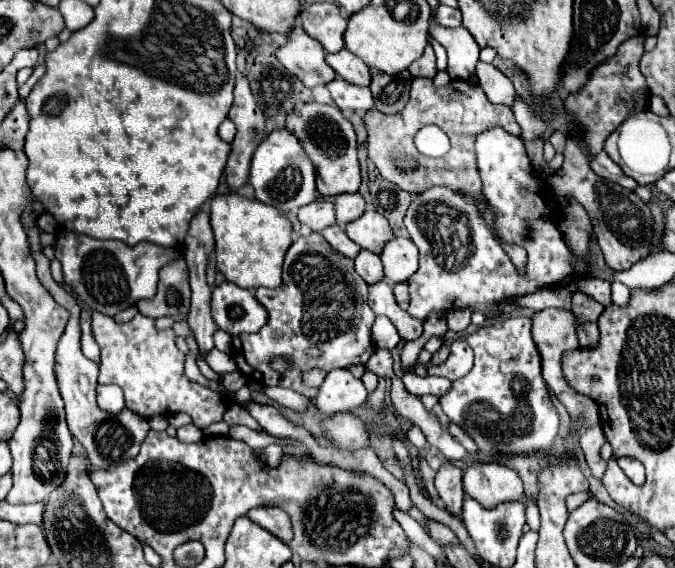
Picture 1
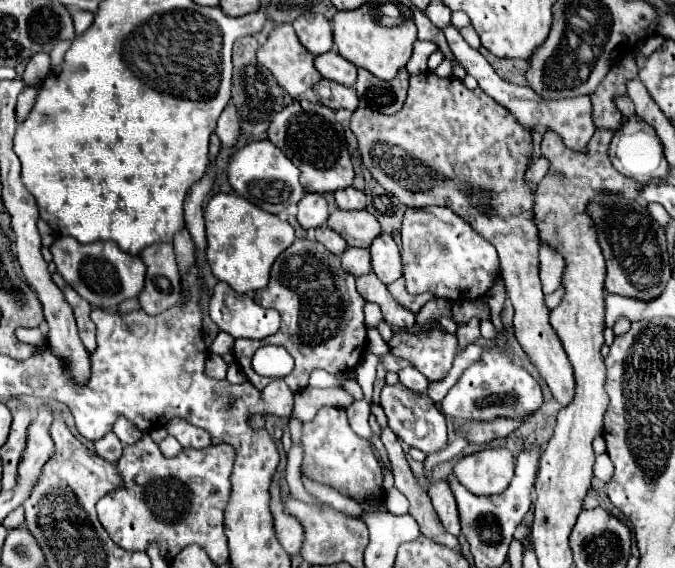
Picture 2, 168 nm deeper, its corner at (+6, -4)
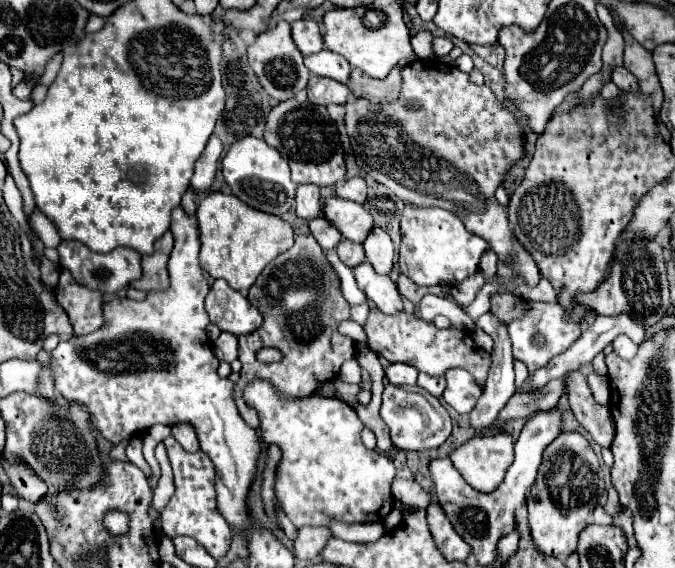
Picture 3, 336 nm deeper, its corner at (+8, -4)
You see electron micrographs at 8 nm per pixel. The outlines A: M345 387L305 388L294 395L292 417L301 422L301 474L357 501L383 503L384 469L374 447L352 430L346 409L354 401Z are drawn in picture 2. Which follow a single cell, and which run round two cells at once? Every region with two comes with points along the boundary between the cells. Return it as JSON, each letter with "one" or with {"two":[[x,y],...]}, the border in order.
{"A":{"two":[[345,409],[334,405],[326,405],[311,419],[301,423]]}}

